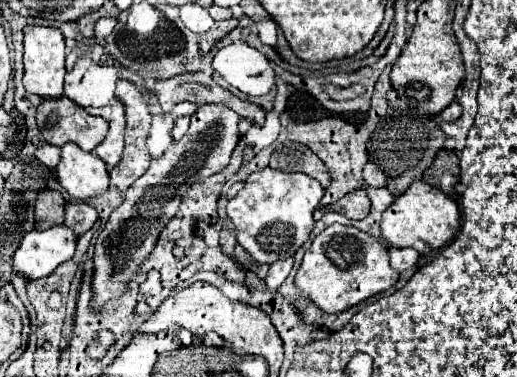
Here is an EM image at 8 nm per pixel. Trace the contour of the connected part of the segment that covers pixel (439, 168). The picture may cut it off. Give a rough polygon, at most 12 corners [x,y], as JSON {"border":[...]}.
{"border":[[442,150],[422,180],[452,194],[460,174],[456,152]]}

